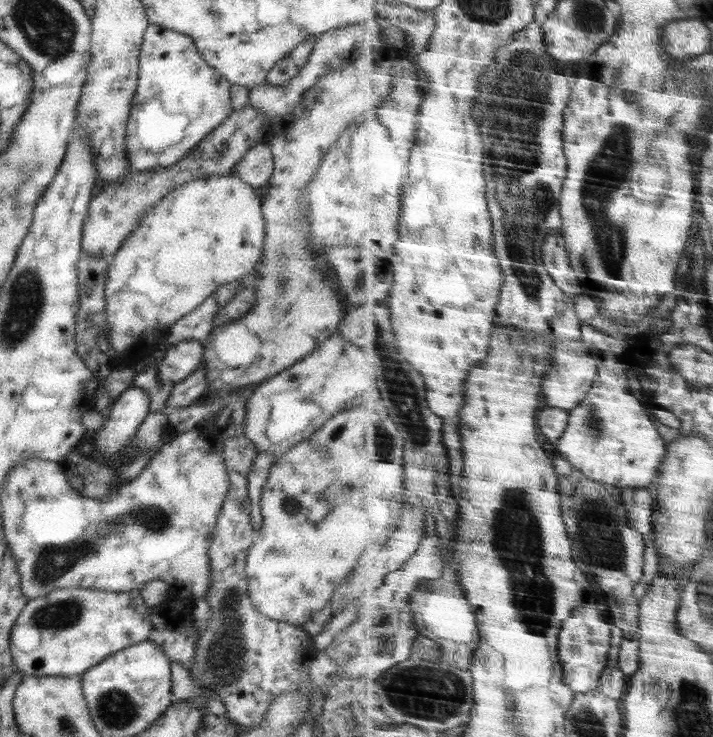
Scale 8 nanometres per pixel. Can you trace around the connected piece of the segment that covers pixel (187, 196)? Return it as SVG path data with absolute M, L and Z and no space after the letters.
M218 175L209 176L201 179L191 180L184 184L174 187L168 194L164 195L144 216L139 220L134 232L128 239L121 242L120 248L116 254L109 259L108 271L106 271L105 282L105 299L106 310L105 325L106 340L112 346L117 354L117 365L133 367L140 361L148 360L154 353L159 350L168 336L169 328L180 320L185 314L192 312L198 305L202 304L219 286L242 279L242 276L248 276L255 272L255 265L263 256L264 239L265 239L265 220L262 214L262 201L260 196L254 192L254 187L240 180L238 176Z

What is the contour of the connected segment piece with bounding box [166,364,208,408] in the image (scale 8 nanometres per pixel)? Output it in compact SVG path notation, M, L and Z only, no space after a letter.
M201 366L184 381L178 382L171 389L171 394L166 400L166 407L188 407L203 399L204 392L208 390L208 377L206 366Z

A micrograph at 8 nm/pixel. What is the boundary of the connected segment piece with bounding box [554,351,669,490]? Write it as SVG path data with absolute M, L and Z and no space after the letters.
M612 351L597 352L602 358L601 371L582 408L573 408L570 426L558 441L559 453L587 477L608 488L653 488L669 454L668 442L658 432L644 404L630 392L626 360Z

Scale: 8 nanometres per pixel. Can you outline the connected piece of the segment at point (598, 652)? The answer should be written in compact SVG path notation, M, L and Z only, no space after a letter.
M580 608L570 620L566 620L566 628L562 628L562 646L560 664L566 670L559 670L565 675L565 683L577 693L587 693L601 687L601 678L609 666L609 654L613 648L612 624L604 620L598 608Z

